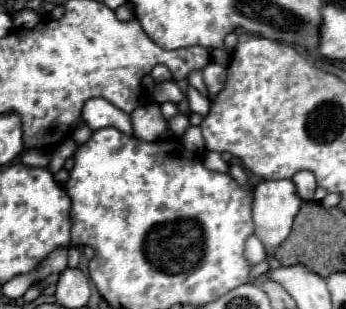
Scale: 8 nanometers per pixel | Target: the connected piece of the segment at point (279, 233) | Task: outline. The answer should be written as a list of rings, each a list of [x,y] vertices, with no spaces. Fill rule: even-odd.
[[[263,180],[255,186],[253,222],[255,236],[263,242],[267,256],[289,236],[301,198],[293,180]]]

